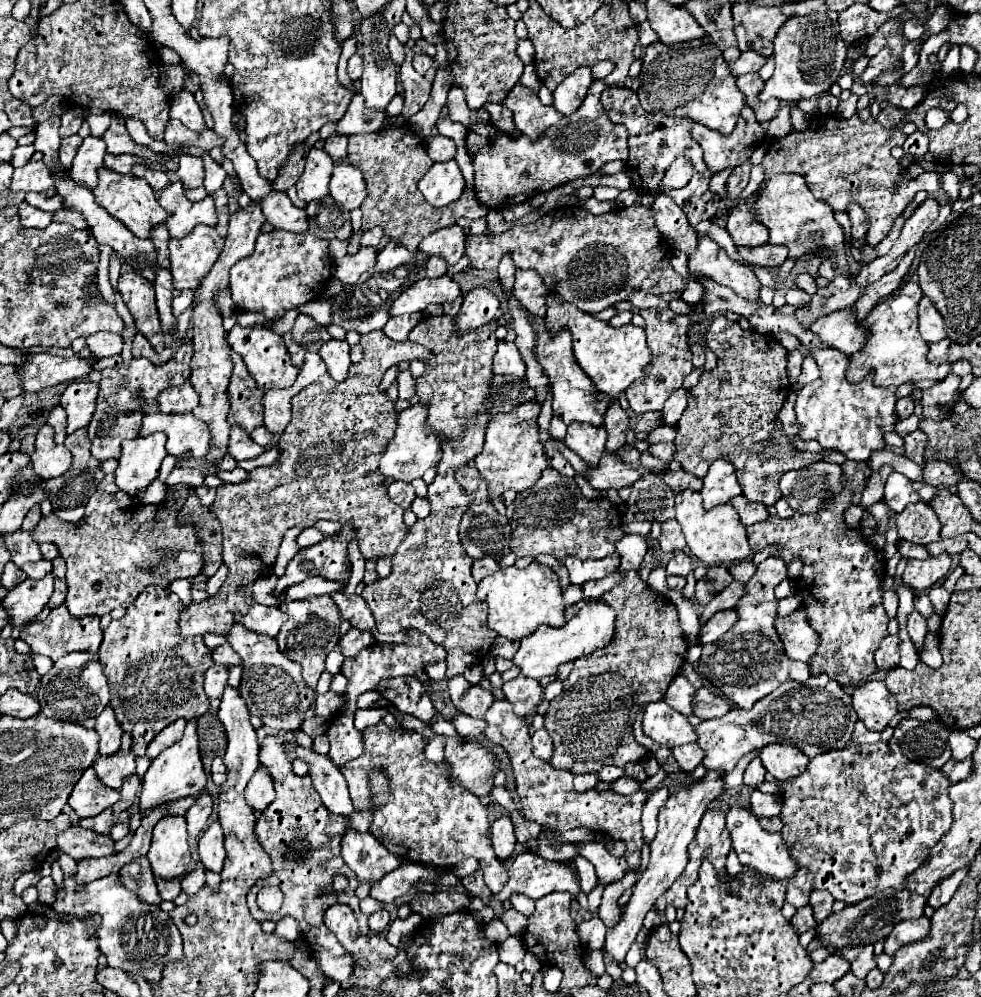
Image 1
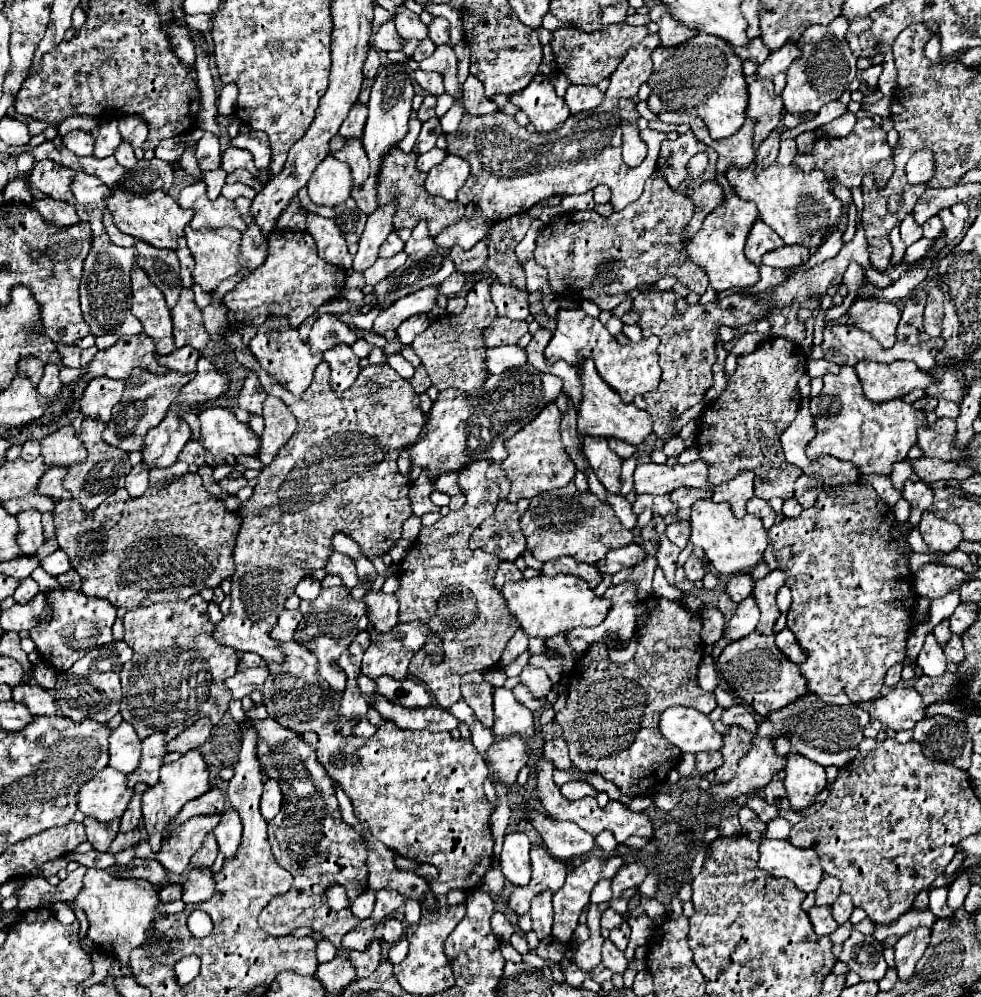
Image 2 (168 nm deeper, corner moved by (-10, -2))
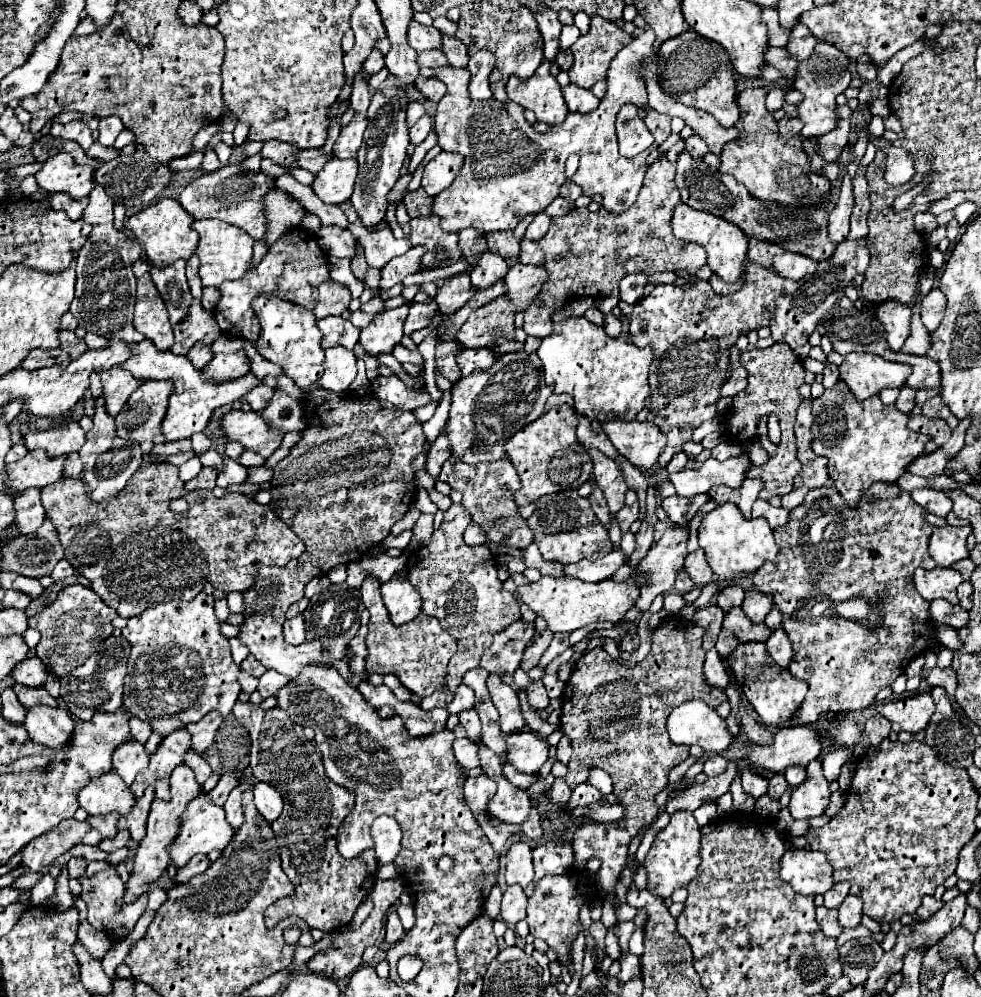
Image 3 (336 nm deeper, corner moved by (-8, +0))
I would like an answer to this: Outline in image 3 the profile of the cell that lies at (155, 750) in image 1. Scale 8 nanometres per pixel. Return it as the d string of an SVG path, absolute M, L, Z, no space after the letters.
M211 711L207 713L199 723L191 723L187 725L187 731L191 733L193 737L193 749L197 753L203 753L211 743L213 743L213 737L221 725L221 715L217 711Z

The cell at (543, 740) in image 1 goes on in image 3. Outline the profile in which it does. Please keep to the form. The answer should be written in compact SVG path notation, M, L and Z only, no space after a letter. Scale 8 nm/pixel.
M561 737L561 741L559 741L559 745L557 745L557 759L561 761L561 763L569 763L569 759L571 759L571 741L569 741L569 737Z

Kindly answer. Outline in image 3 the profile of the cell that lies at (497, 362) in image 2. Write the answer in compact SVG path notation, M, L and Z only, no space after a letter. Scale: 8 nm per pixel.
M489 348L461 350L457 355L457 365L461 369L461 375L471 375L475 369L489 369L493 365L493 361L497 359L497 355Z

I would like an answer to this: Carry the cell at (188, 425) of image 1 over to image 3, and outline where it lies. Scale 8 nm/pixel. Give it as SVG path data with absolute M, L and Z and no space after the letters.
M231 411L223 417L221 427L229 441L235 439L245 449L253 449L265 459L271 457L283 441L283 435L273 433L273 429L265 425L265 419L255 411Z

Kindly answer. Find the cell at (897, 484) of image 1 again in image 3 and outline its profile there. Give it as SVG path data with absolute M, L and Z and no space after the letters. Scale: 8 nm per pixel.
M917 489L911 493L913 501L921 507L925 507L929 513L937 517L947 517L947 513L953 509L953 501L943 491L933 489Z

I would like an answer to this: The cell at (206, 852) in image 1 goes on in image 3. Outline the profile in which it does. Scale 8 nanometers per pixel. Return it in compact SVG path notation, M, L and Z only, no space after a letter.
M239 783L231 793L225 807L227 813L227 821L231 823L231 827L237 831L243 825L243 809L241 809L241 793L245 793L245 789L253 789L253 783Z

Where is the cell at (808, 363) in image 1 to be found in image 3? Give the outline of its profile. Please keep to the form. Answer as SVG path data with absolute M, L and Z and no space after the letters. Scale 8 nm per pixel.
M827 363L823 369L823 387L829 389L839 381L839 367L833 363Z

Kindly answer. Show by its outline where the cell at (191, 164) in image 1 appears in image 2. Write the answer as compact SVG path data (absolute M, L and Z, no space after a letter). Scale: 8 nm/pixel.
M205 131L203 137L197 143L197 153L199 157L199 169L201 171L215 171L219 169L221 163L221 143L219 137L211 131Z

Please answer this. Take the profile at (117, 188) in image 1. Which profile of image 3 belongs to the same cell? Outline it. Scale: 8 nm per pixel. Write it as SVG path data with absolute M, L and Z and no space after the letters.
M161 199L157 205L151 205L147 209L143 209L141 213L133 215L125 227L127 231L145 245L145 253L147 259L155 265L155 267L165 267L165 265L173 265L173 261L177 259L189 259L195 249L197 249L197 231L191 227L193 225L193 217L175 201L175 199Z

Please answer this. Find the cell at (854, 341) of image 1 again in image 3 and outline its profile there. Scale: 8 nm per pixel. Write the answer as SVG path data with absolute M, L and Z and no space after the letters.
M885 301L877 307L877 317L881 325L885 327L889 347L893 351L901 351L901 345L909 337L909 317L911 317L911 307L903 305L899 301Z

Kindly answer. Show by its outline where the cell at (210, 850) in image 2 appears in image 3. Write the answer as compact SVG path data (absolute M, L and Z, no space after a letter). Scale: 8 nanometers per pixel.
M197 855L197 857L193 857L187 865L183 865L181 869L177 869L177 873L175 873L175 877L173 877L173 883L185 883L185 881L189 881L191 877L203 873L207 867L209 867L209 859L207 859L205 855Z

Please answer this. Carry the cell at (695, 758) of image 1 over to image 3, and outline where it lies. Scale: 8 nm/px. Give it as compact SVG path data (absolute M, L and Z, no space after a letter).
M711 755L711 757L705 759L705 769L703 769L703 773L705 773L707 777L717 777L717 775L721 775L721 773L727 769L727 765L729 765L729 761L727 761L725 757L721 757L721 755Z

